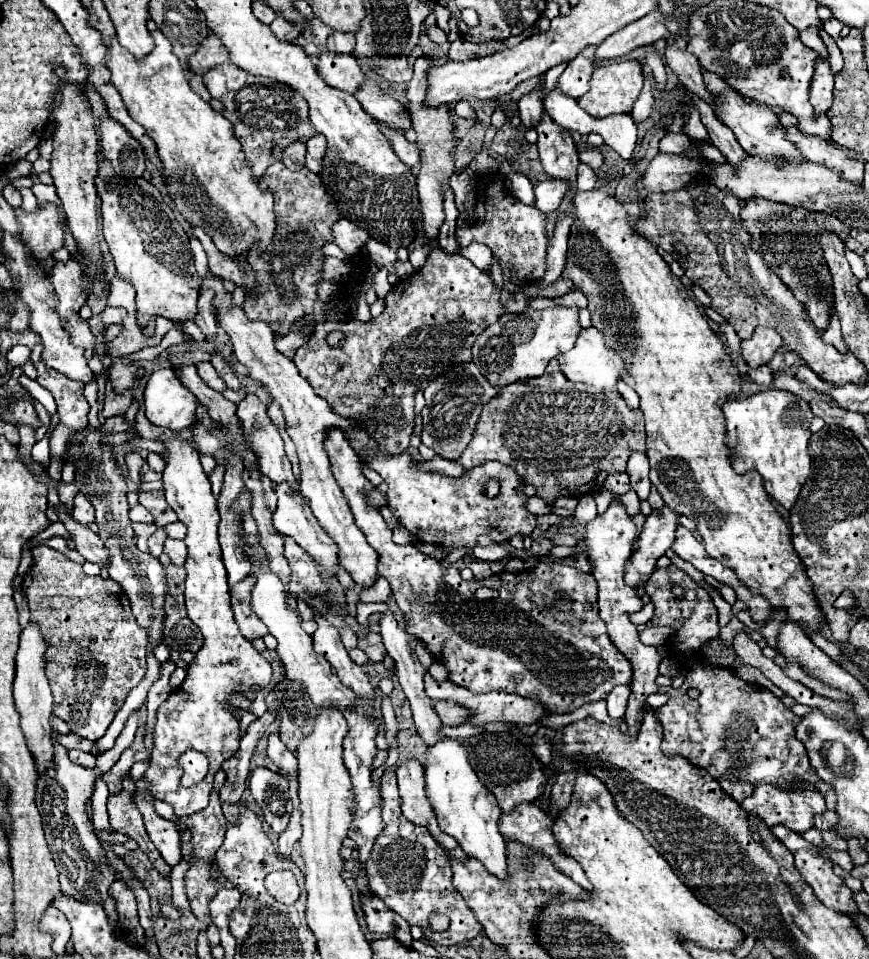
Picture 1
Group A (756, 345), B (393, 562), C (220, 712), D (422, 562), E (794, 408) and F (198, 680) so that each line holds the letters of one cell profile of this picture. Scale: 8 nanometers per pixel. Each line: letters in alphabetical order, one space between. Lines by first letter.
A
B D
C F
E

